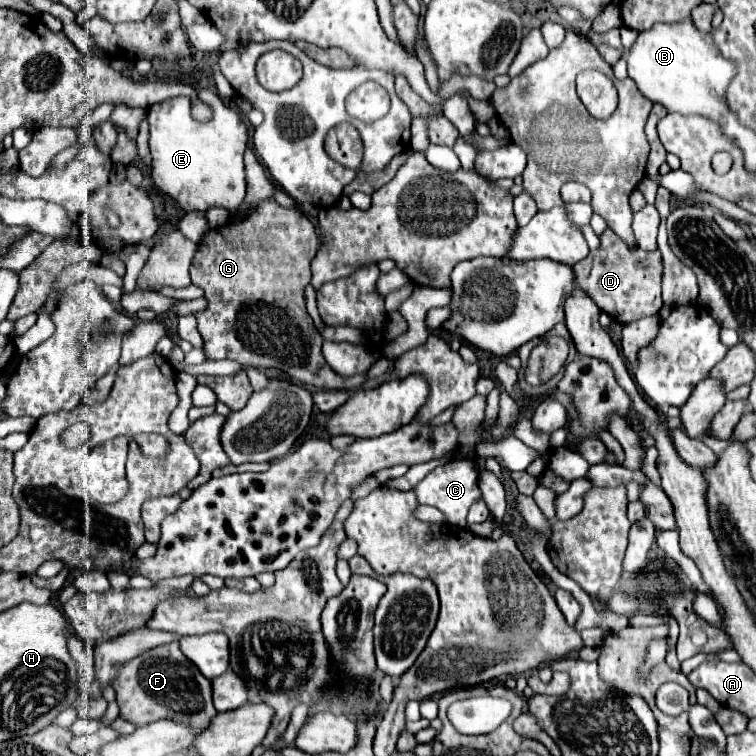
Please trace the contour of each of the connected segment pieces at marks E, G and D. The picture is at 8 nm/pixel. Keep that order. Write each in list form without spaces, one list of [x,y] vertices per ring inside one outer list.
[[[200,90],[198,98],[212,108],[208,122],[192,120],[192,100],[186,96],[170,98],[148,108],[152,180],[162,192],[178,200],[186,212],[208,210],[210,206],[222,206],[234,212],[246,194],[242,158],[248,146],[248,132],[238,114],[224,106],[218,94]]]
[[[266,198],[248,210],[242,218],[230,218],[218,228],[210,228],[196,250],[192,260],[192,284],[204,290],[208,302],[206,310],[196,312],[198,332],[204,340],[208,360],[232,358],[252,368],[276,368],[306,386],[322,390],[352,390],[366,382],[364,374],[344,378],[332,368],[326,368],[322,356],[322,336],[316,332],[312,318],[306,312],[304,288],[310,284],[310,262],[318,252],[318,238],[314,224],[298,210],[284,208],[276,200]]]
[[[608,228],[600,236],[600,246],[596,250],[590,250],[586,260],[574,264],[574,272],[576,272],[578,286],[596,302],[596,306],[602,312],[606,312],[618,324],[628,324],[634,322],[636,318],[658,314],[658,310],[662,308],[660,252],[646,254],[640,248],[628,250],[628,244],[622,238],[616,238],[616,234],[612,234],[612,230]]]

